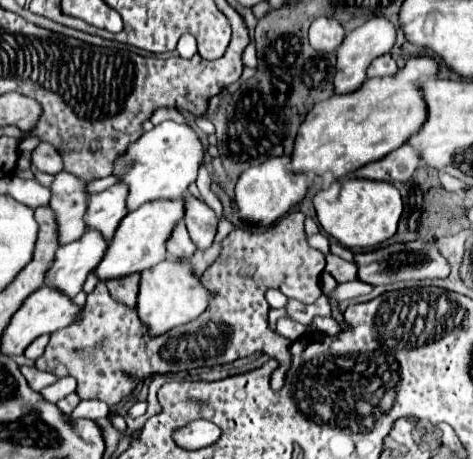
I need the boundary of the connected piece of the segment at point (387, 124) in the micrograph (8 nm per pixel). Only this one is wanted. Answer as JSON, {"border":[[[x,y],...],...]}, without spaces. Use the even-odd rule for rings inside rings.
{"border":[[[412,57],[396,77],[370,79],[350,95],[330,97],[316,103],[300,125],[290,153],[290,169],[294,173],[314,173],[322,177],[326,171],[334,175],[350,175],[358,167],[382,159],[390,151],[420,129],[426,119],[426,105],[418,83],[436,75],[438,63],[430,57]]]}

